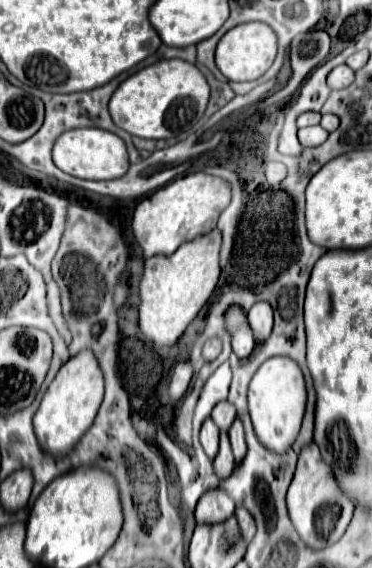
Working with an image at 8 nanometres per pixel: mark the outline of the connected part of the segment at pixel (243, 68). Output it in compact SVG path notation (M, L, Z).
M246 22L232 30L218 42L216 66L230 82L246 82L260 78L274 62L276 56L276 34L270 26L262 22Z

